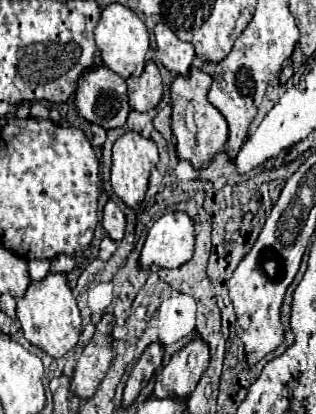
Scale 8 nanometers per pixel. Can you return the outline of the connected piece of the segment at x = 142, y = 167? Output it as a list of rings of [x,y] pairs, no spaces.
[[[128,132],[124,136],[120,136],[116,142],[114,142],[114,148],[112,148],[112,174],[110,174],[110,184],[112,184],[112,190],[114,194],[130,208],[136,208],[144,196],[146,196],[146,190],[148,190],[148,176],[150,176],[150,170],[158,164],[158,150],[156,150],[156,144],[154,140],[150,138],[144,138],[142,134],[138,132]]]

